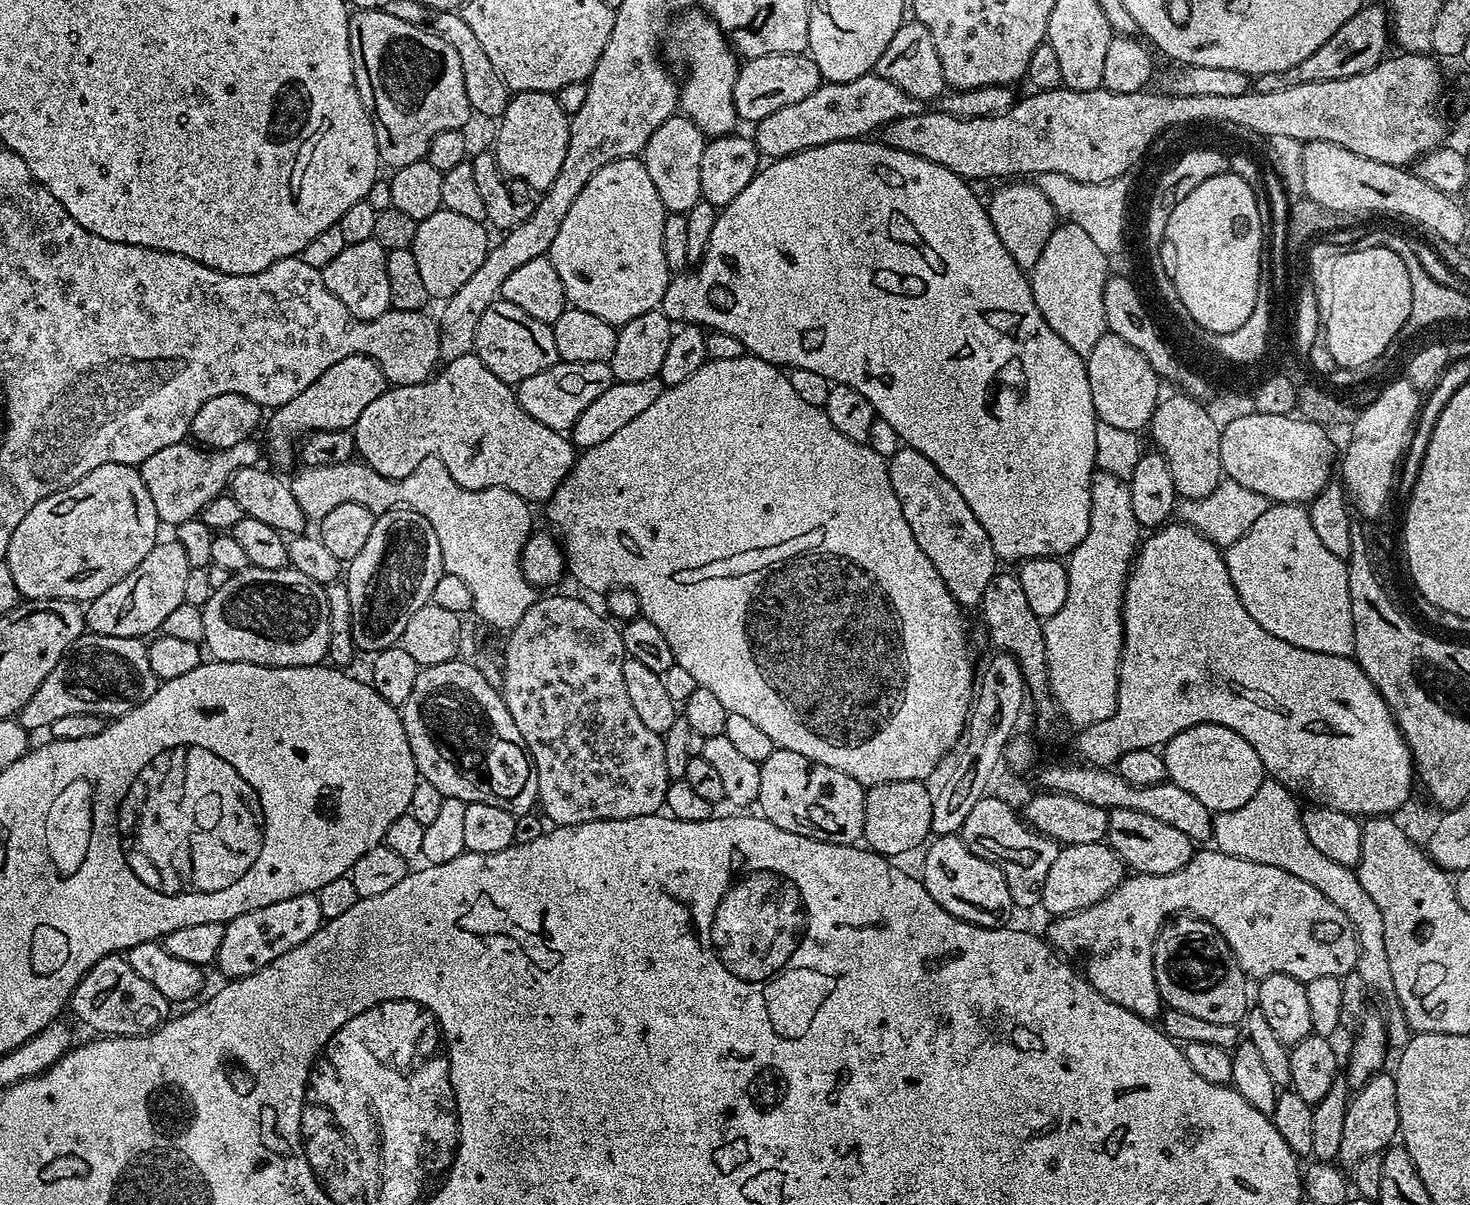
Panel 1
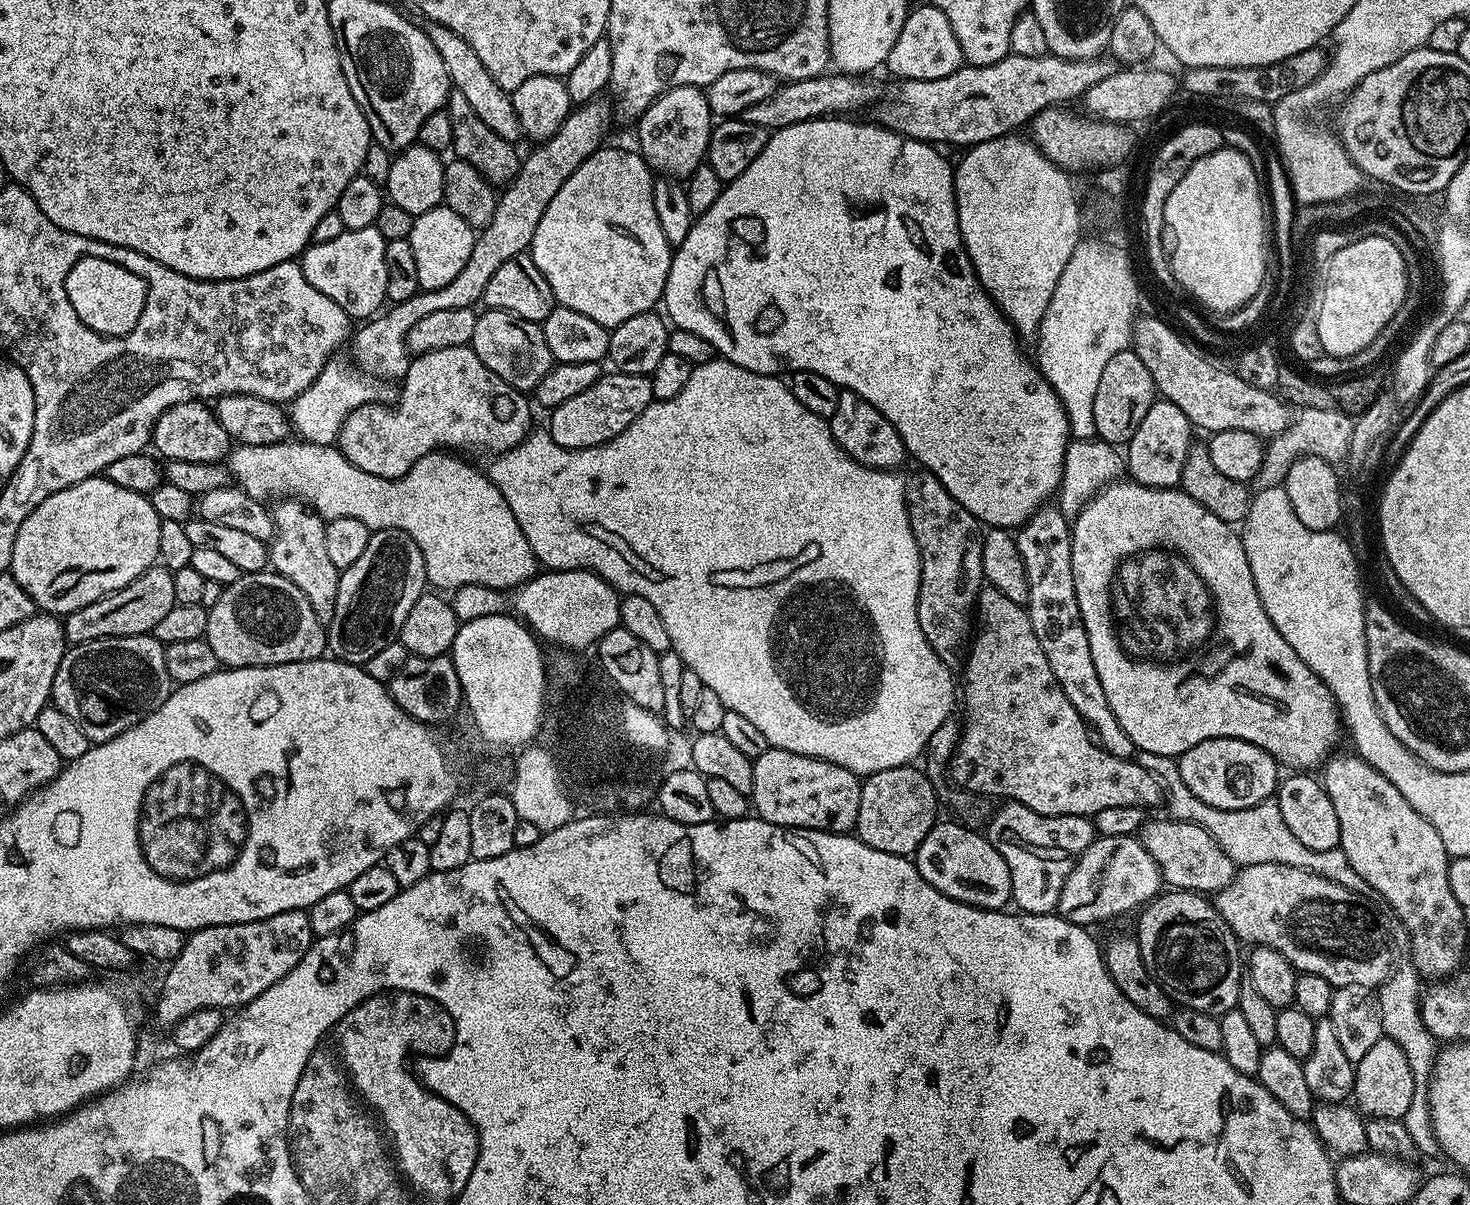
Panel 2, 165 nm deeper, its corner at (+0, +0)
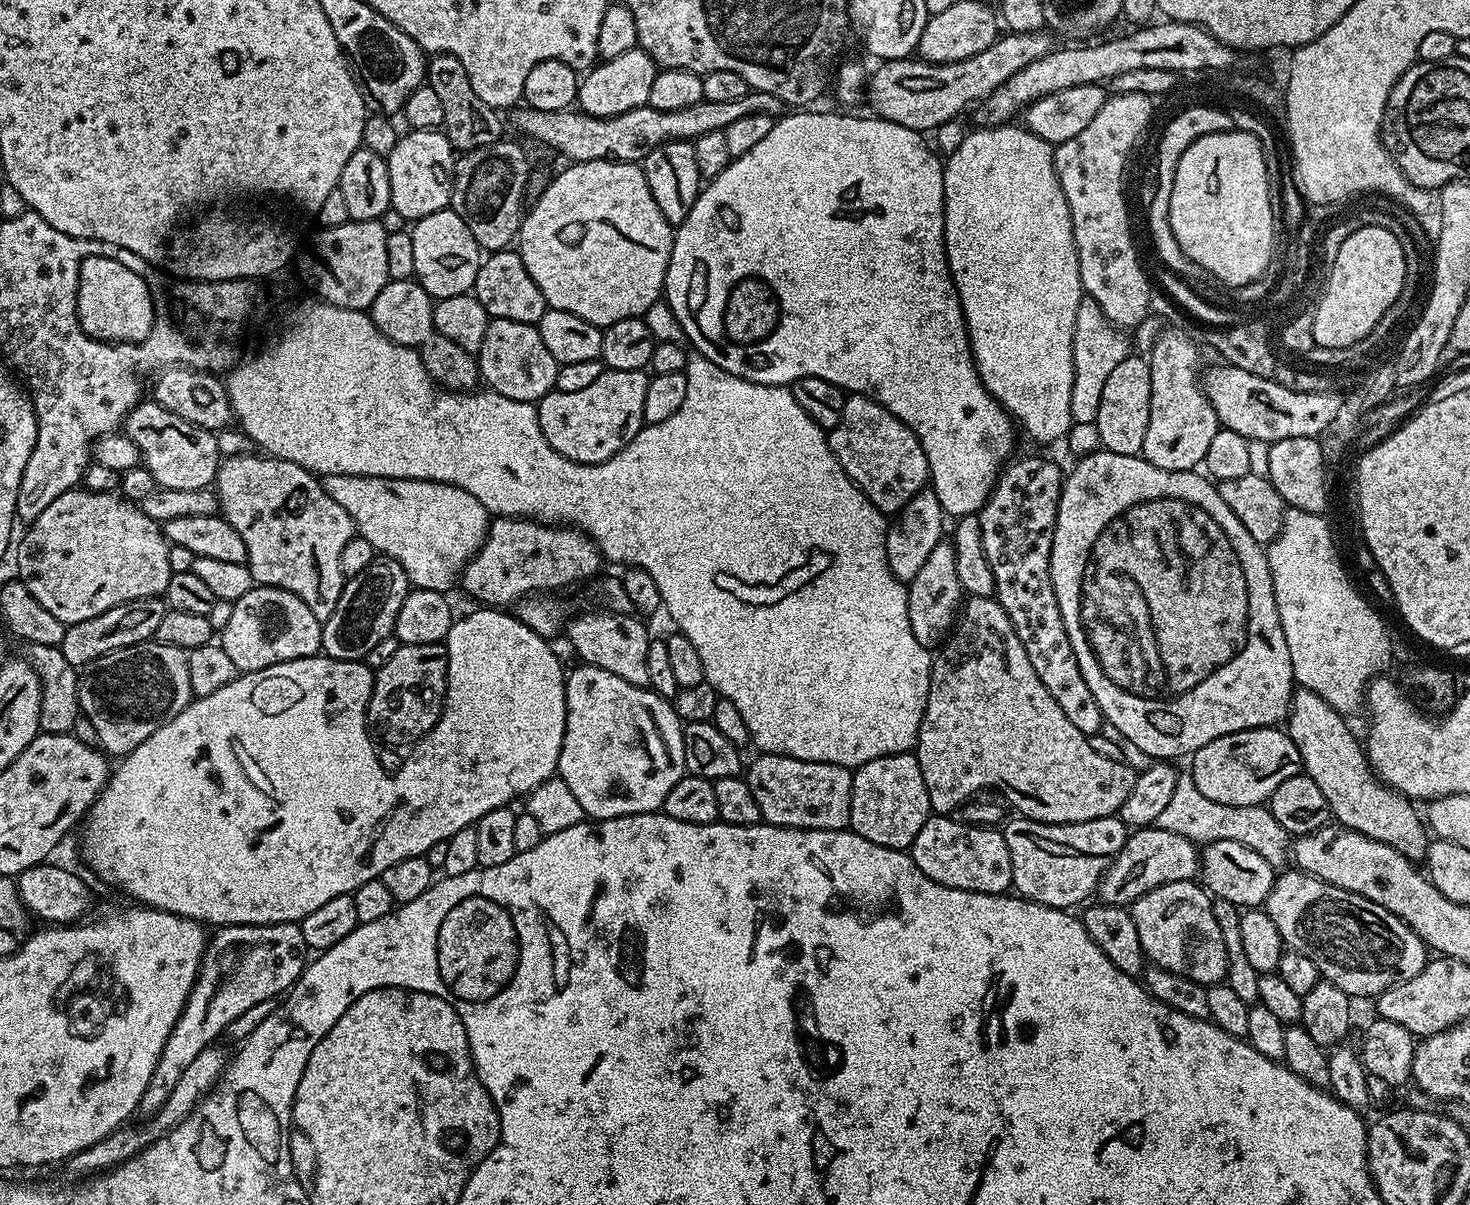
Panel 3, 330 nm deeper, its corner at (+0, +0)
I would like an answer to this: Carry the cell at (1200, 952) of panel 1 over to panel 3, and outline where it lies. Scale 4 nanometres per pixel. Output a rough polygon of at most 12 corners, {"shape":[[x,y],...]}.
{"shape":[[1196,880],[1132,901],[1155,967],[1195,984],[1226,977],[1228,955]]}

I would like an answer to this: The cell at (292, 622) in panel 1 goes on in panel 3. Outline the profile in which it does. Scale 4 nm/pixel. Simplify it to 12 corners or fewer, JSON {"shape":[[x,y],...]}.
{"shape":[[254,586],[218,632],[237,673],[314,656],[321,620]]}

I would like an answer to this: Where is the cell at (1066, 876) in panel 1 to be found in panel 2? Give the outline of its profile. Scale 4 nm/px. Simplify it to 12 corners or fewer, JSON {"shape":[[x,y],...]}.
{"shape":[[1100,836],[1056,903],[1093,926],[1143,909],[1161,891],[1136,836]]}

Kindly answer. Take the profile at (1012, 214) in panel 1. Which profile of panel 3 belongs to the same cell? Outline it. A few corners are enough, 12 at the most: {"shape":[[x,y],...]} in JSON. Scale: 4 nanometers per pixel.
{"shape":[[980,126],[944,253],[982,386],[1072,429],[1085,299],[1053,145]]}

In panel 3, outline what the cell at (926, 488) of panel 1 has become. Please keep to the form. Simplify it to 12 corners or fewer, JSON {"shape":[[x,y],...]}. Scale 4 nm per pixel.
{"shape":[[951,539],[906,584],[910,630],[939,649],[962,607]]}

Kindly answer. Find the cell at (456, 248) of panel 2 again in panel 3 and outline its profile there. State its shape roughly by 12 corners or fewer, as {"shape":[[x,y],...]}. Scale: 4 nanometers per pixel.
{"shape":[[451,207],[410,228],[433,301],[473,291],[482,249]]}

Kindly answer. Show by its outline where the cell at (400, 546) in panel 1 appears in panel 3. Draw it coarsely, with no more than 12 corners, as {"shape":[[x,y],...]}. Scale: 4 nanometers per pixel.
{"shape":[[397,560],[347,577],[323,655],[363,661],[395,633],[409,591]]}

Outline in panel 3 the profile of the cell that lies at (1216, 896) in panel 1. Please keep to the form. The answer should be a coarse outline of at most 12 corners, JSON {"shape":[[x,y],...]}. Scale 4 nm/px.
{"shape":[[1281,871],[1278,934],[1349,998],[1428,963],[1424,941],[1370,898]]}

